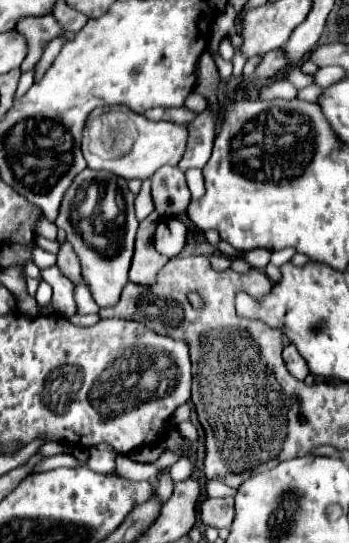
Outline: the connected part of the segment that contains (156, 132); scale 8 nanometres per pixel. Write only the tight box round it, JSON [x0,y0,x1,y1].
[83,106,187,180]

